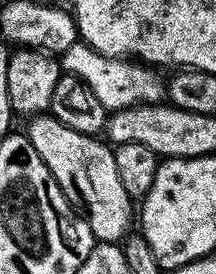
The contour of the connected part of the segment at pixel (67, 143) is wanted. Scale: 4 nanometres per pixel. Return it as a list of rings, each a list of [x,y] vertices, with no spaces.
[[[49,113],[33,116],[27,123],[26,134],[32,147],[40,154],[44,165],[56,178],[62,191],[75,193],[82,201],[86,223],[97,242],[121,242],[131,232],[133,200],[118,176],[113,148],[97,136],[68,128]]]

